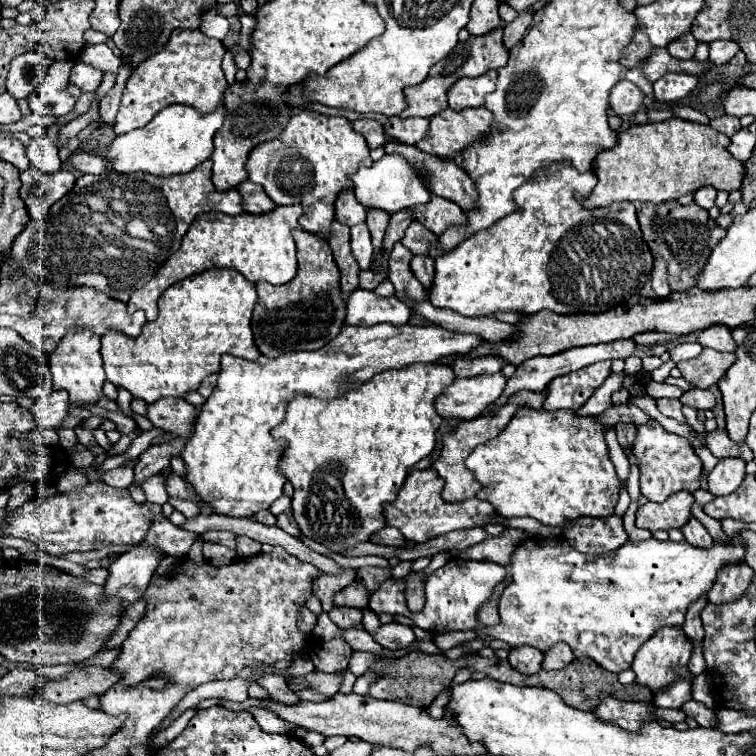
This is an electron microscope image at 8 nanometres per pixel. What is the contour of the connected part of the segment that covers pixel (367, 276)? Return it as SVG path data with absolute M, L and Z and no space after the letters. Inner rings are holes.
M387 266L379 268L377 272L369 269L366 271L360 271L359 280L361 280L361 288L367 288L367 290L375 290L383 280L387 278Z

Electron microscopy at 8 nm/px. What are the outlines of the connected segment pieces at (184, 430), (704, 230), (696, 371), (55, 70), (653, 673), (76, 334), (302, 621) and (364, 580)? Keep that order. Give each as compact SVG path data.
M161 398L155 404L149 404L147 408L149 408L147 418L157 428L183 438L191 436L197 410L185 398Z
M677 200L665 204L639 204L637 216L643 240L651 248L653 256L661 256L667 260L671 290L685 292L697 286L695 278L701 274L701 268L707 264L707 258L717 242L725 236L725 230L713 222L705 208L697 208L697 204L681 206Z
M705 348L701 356L693 360L677 362L677 368L681 370L681 376L695 388L709 388L717 384L721 376L725 376L725 372L735 362L735 358L737 358L735 354L725 354Z
M59 60L49 68L47 78L33 90L29 96L29 108L31 112L39 116L65 116L67 112L73 110L77 98L73 98L67 92L69 84L69 74L71 74L73 64L69 60Z
M661 628L657 634L647 640L633 660L633 672L637 674L635 682L647 686L653 694L671 686L677 676L675 670L687 666L691 658L689 640L681 628Z
M77 328L61 340L57 350L49 356L49 366L53 374L53 390L67 390L69 392L69 404L71 406L87 406L97 404L103 398L103 384L105 384L105 372L103 372L103 360L99 354L101 340L93 336L93 332L85 328Z
M303 608L303 610L301 610L301 614L299 614L299 628L301 628L303 632L311 634L311 630L313 630L315 622L317 622L317 618L315 618L307 608Z
M365 566L357 570L357 578L361 584L369 588L369 592L375 592L381 582L391 578L391 568L377 568L377 566Z

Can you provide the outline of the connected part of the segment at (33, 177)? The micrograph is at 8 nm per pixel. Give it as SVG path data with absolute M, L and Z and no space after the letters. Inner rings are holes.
M29 166L25 172L21 172L19 196L23 198L31 220L41 220L49 214L51 206L73 188L73 184L73 172L57 170L53 174L45 174Z

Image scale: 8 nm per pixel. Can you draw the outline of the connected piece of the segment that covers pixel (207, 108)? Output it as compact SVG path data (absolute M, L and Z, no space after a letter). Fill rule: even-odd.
M173 30L163 50L141 62L141 66L137 66L135 72L129 76L121 94L113 132L121 136L137 130L149 124L159 110L171 104L187 104L201 114L211 114L213 110L217 110L217 104L221 104L223 92L227 88L227 80L221 70L223 56L225 46L219 40L205 36L201 30Z

